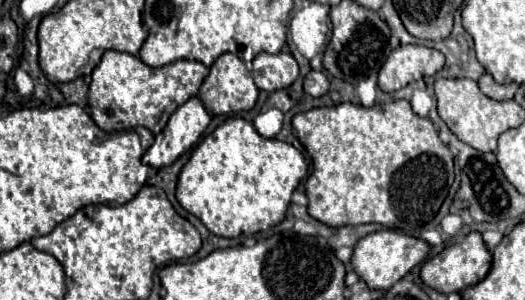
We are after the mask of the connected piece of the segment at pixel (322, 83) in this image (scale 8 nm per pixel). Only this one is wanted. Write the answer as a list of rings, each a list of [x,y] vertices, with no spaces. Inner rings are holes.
[[[311,70],[307,76],[305,76],[305,82],[303,82],[303,88],[309,96],[313,98],[319,98],[323,94],[327,94],[329,90],[329,80],[323,72],[317,72],[317,70]]]

